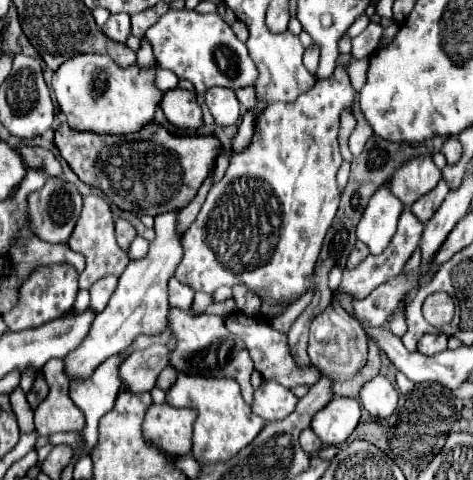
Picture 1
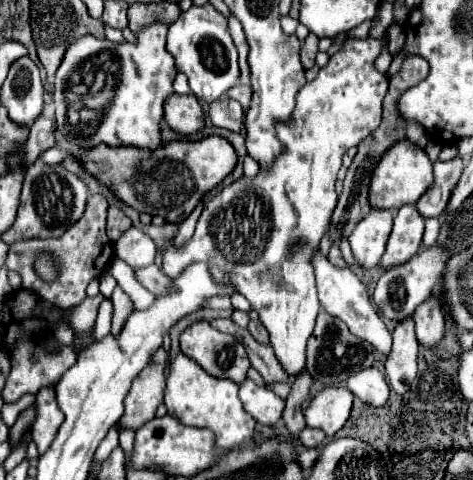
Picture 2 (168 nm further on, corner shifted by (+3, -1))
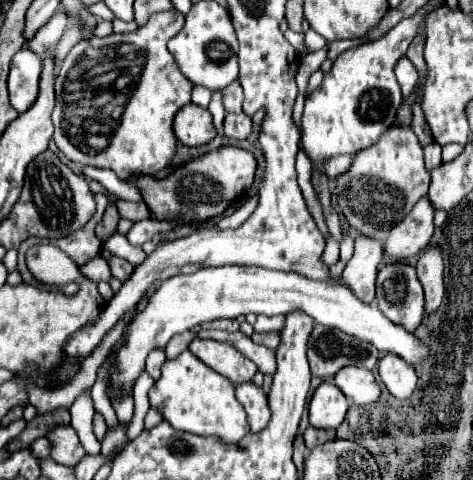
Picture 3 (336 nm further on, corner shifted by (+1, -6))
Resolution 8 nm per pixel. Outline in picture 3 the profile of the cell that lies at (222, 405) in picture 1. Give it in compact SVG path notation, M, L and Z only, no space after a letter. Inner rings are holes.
M183 351L179 357L165 361L161 371L161 379L149 389L149 403L159 409L177 431L217 437L221 443L239 443L251 431L245 409L235 397L235 385L209 369L195 355Z

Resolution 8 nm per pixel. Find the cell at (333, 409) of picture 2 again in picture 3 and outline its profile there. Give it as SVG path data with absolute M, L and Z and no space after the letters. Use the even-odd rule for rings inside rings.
M325 381L313 393L309 403L309 423L317 429L337 429L349 409L347 397L333 381Z

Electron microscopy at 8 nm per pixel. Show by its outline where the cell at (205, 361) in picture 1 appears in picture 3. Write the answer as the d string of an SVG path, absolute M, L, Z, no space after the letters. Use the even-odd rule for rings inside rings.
M195 337L189 343L189 351L199 357L207 367L227 377L233 385L251 381L257 373L257 365L251 359L243 357L237 349L213 339Z

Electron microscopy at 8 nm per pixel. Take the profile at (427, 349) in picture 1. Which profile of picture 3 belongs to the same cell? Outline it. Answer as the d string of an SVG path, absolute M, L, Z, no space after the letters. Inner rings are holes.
M427 247L417 261L417 277L425 289L425 313L431 315L439 309L445 287L443 287L443 259L439 247Z

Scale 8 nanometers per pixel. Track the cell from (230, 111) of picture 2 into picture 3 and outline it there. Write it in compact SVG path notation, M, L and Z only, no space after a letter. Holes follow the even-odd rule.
M227 113L223 121L223 133L229 139L247 139L253 131L251 117L245 113Z

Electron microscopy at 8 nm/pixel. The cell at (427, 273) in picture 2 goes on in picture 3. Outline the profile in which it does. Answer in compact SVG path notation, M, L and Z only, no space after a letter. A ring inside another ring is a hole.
M411 265L379 269L375 301L389 321L407 331L415 331L423 321L423 287L417 277L411 277Z

